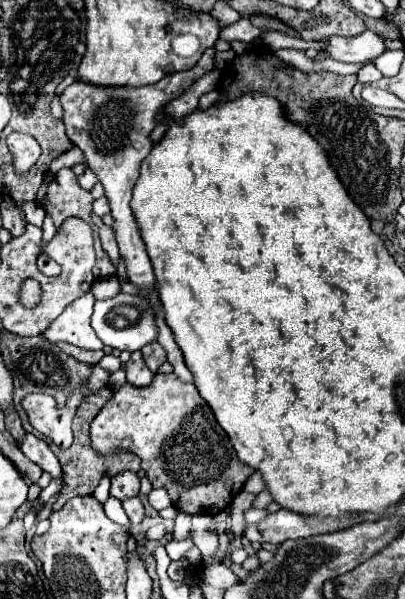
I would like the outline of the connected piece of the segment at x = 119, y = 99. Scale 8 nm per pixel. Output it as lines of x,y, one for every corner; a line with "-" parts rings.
207,48
195,68
187,72
167,74
163,80
151,86
143,86
143,88
95,86
95,84
77,80
61,94
61,106
65,110
61,120
65,124
67,136
77,148
83,150
87,158
87,166
97,174
99,182
105,186
105,196
111,202
111,216
115,218
113,230
119,242
119,252
127,262
127,278
137,286
151,288
155,284
153,266
147,256
147,250
139,232
139,224
129,206
133,186
139,180
141,162
149,156
149,152
155,146
153,140
149,138
153,128
157,126
155,116
163,106
167,106
171,100
187,92
197,78
205,76
213,68
215,68
215,48

